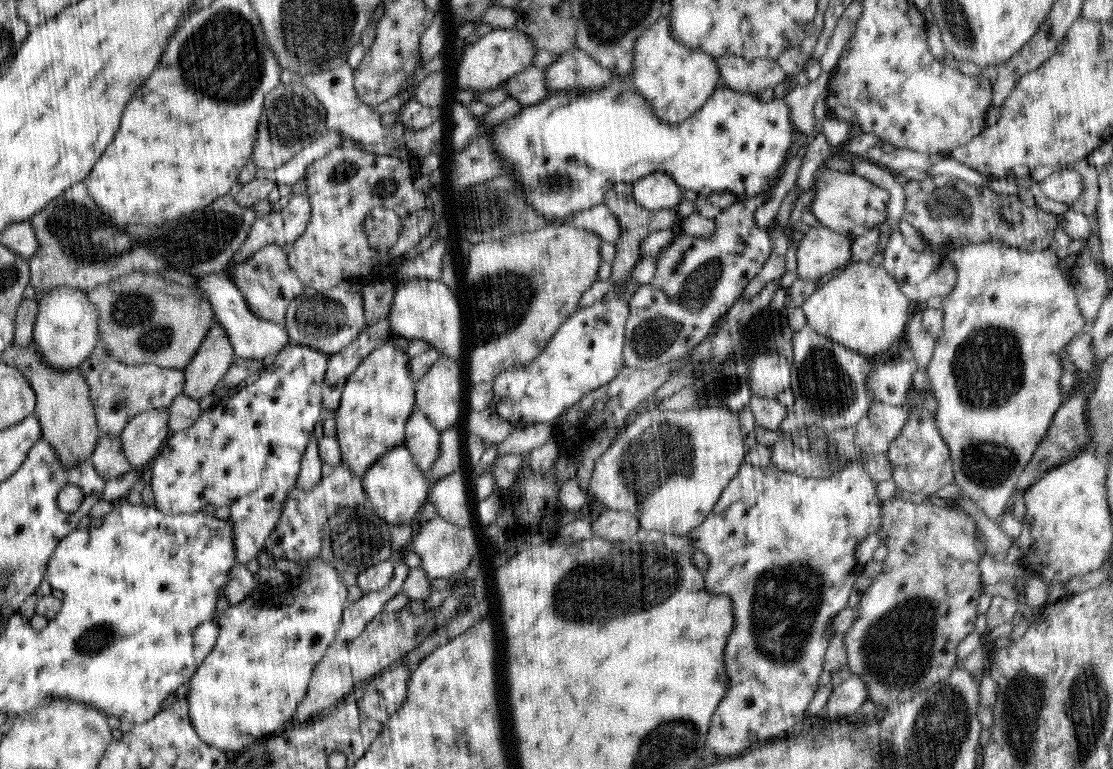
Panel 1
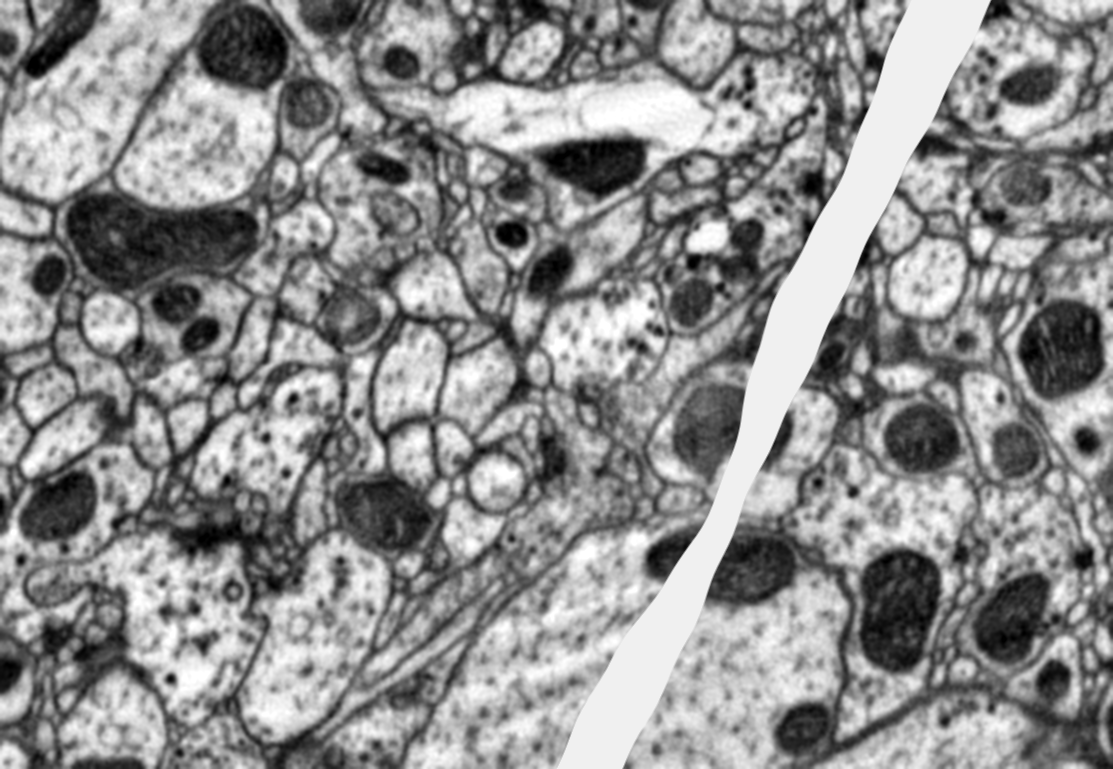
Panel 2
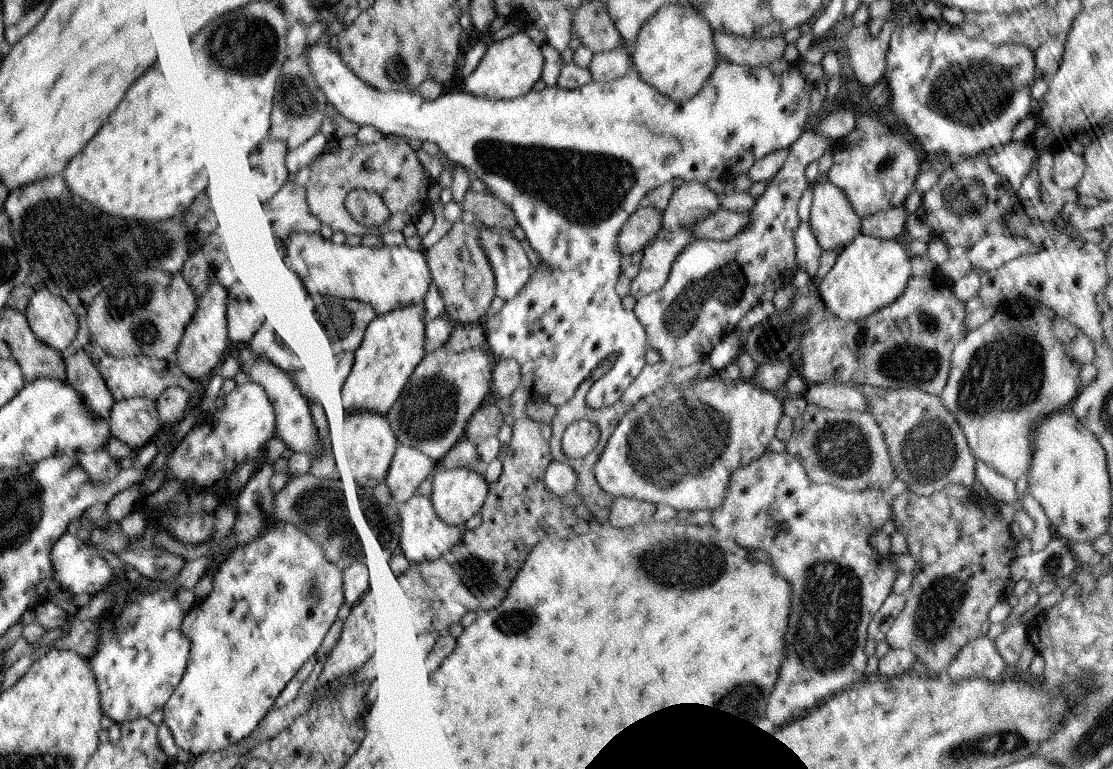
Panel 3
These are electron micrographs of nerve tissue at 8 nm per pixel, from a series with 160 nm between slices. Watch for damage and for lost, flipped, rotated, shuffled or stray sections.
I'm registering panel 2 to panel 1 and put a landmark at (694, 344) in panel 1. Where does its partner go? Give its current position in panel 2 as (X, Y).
(730, 311)

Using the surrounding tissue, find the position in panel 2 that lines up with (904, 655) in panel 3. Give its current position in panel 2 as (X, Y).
(978, 653)

